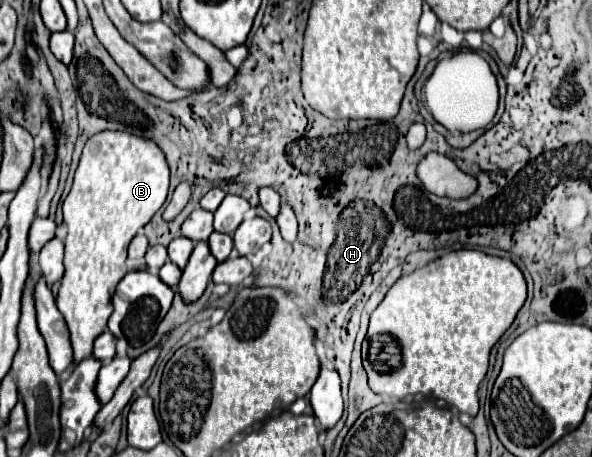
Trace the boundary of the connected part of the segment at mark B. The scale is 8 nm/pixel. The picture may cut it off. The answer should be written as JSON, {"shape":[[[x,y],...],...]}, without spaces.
{"shape":[[[108,131],[86,141],[72,189],[62,205],[68,227],[66,269],[56,295],[56,307],[70,331],[74,365],[92,355],[94,339],[106,329],[112,313],[112,293],[128,273],[126,249],[138,229],[166,201],[168,181],[170,169],[164,153],[148,139]]]}

